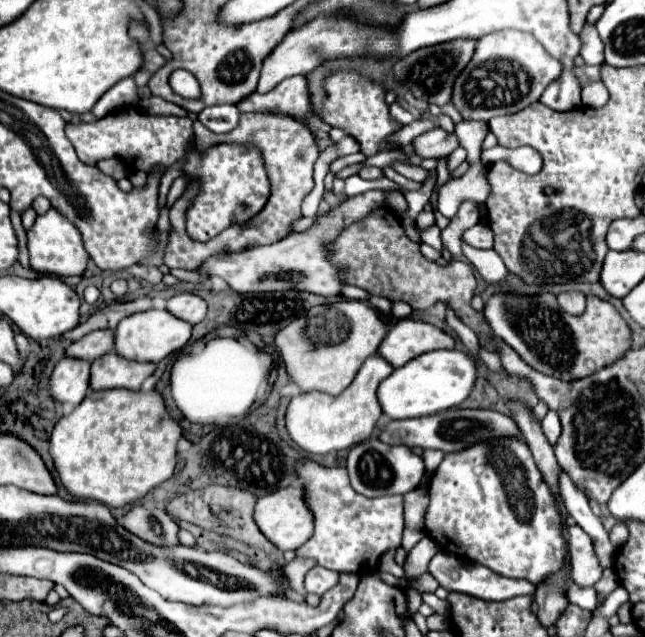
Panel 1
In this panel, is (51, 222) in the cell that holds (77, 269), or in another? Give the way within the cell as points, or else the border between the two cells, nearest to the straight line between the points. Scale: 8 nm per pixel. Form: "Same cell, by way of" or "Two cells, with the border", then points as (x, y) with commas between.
Same cell, by way of (65, 246)

